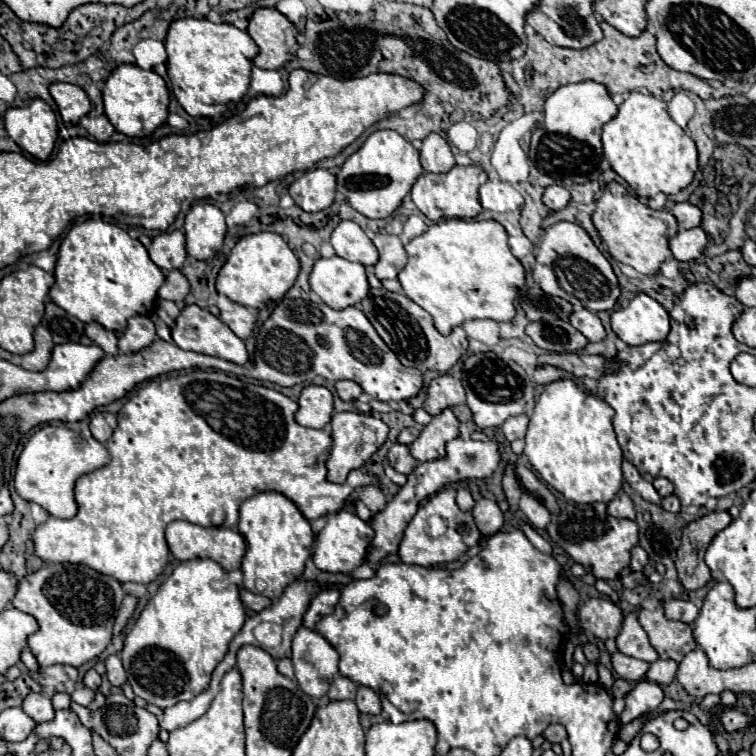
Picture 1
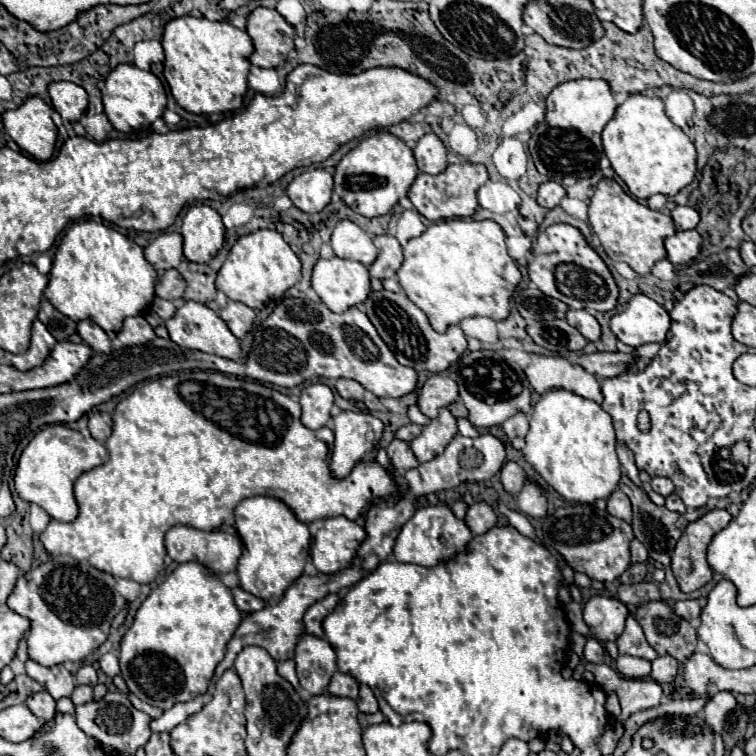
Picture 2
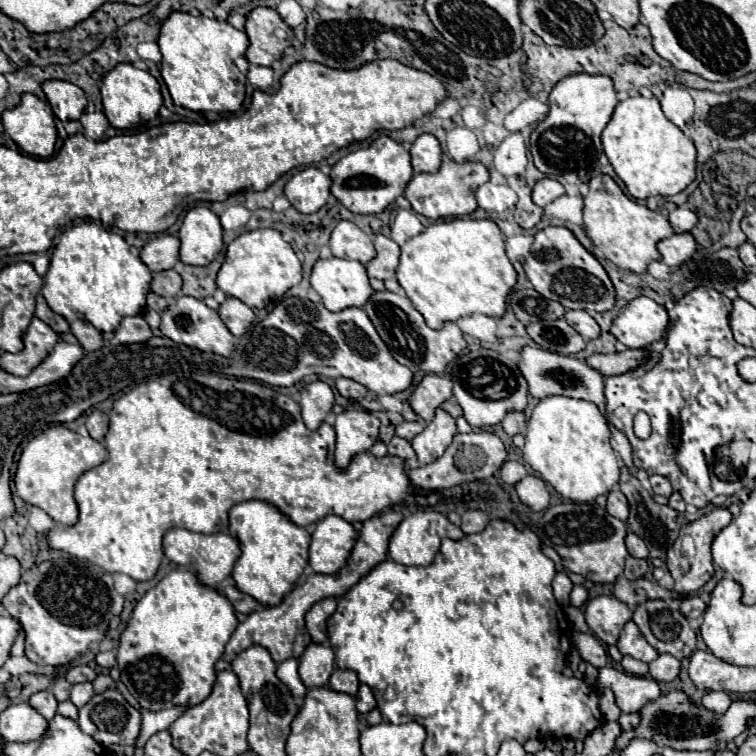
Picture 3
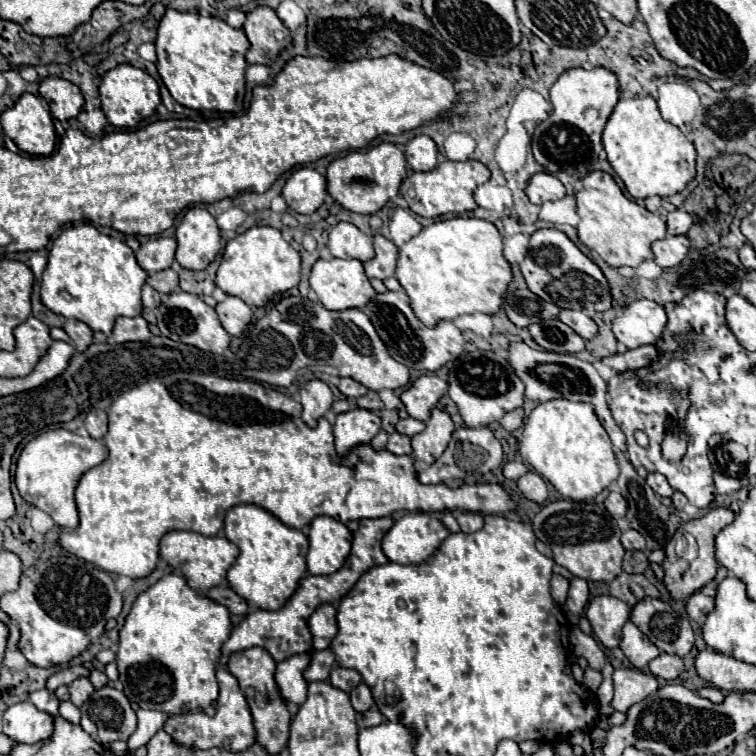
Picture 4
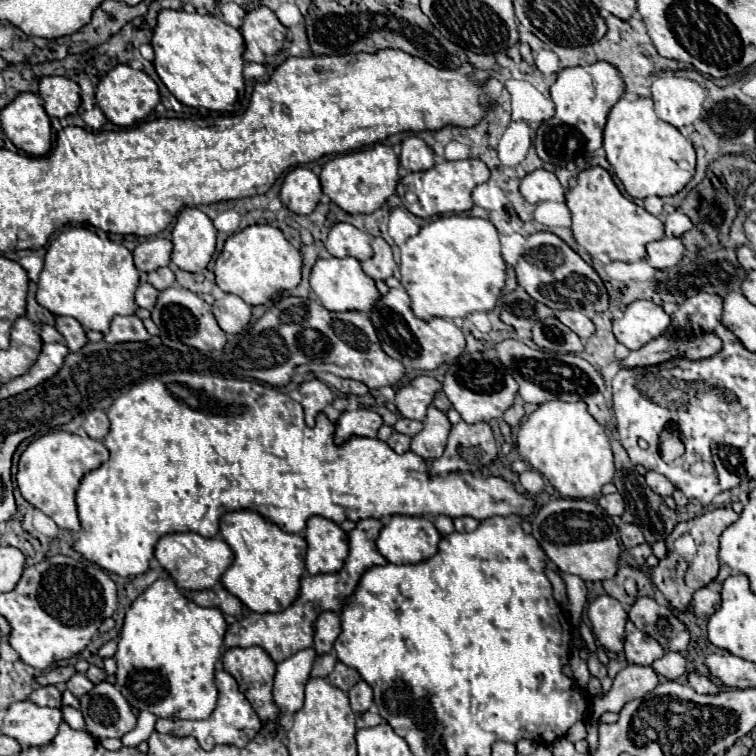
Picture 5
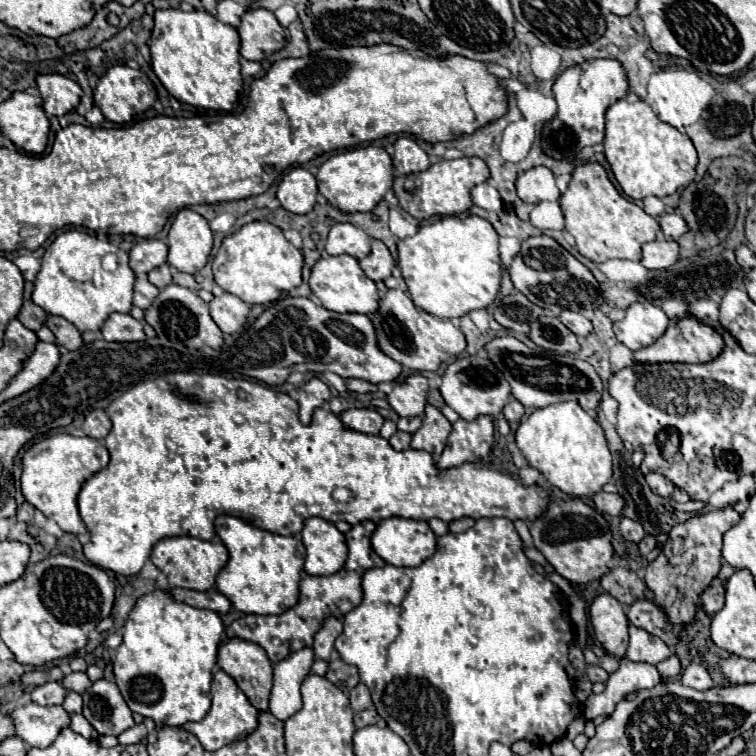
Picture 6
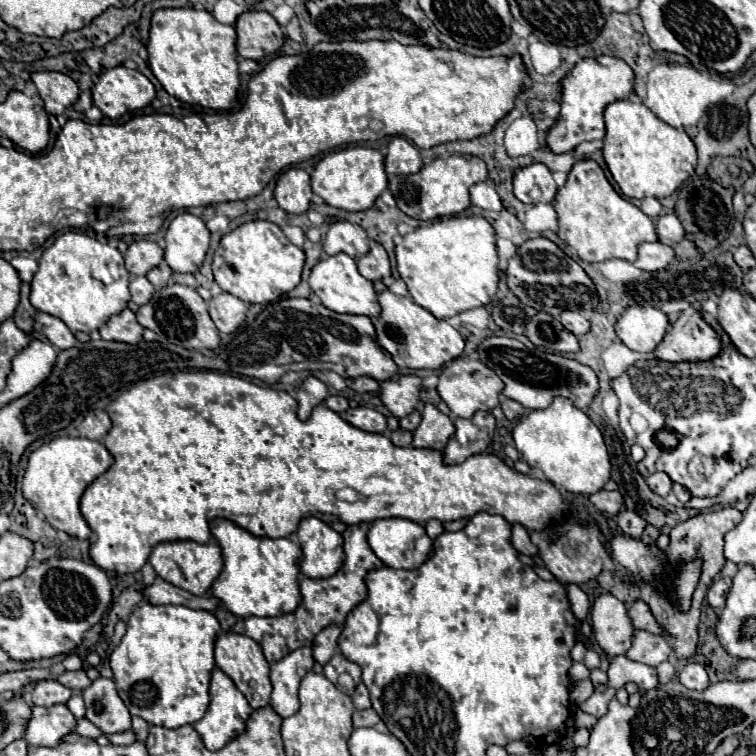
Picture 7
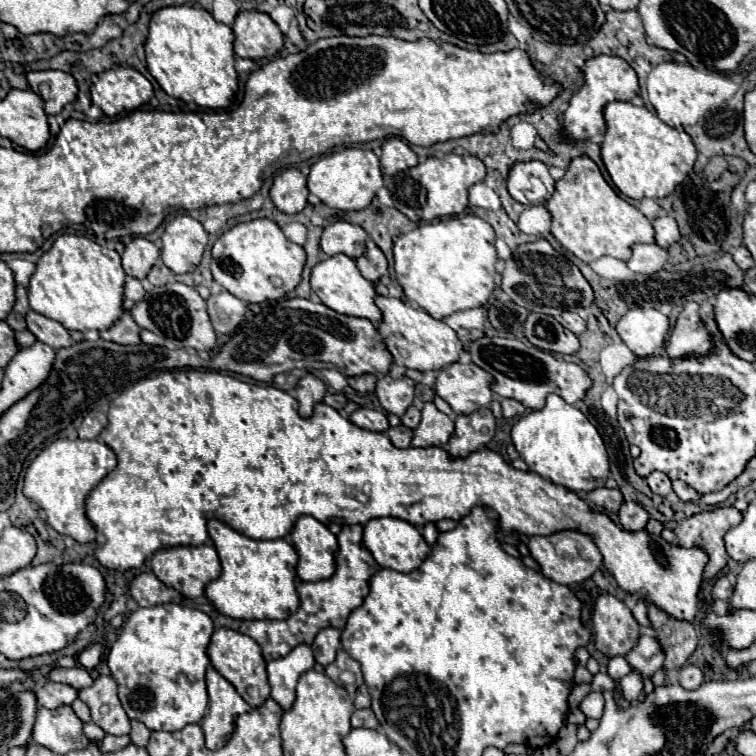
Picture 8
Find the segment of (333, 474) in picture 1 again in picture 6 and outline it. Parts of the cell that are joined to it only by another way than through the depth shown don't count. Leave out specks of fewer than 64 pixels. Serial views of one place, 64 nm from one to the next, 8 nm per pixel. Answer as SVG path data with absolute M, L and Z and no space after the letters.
M350 408L340 414L340 420L344 422L346 428L364 434L378 434L384 424L384 418L372 408Z

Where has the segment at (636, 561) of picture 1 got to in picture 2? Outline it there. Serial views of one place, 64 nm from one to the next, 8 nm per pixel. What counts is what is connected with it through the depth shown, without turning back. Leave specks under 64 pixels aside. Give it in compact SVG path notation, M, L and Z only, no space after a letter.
M636 538L630 544L630 552L632 552L632 562L646 562L646 558L648 558L644 544L640 544L640 540L636 540Z

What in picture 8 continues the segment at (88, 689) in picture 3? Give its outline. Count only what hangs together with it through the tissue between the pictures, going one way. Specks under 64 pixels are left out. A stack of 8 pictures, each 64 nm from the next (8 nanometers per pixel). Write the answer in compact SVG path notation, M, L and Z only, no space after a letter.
M54 666L54 668L48 672L48 680L52 680L52 682L62 682L62 684L70 684L70 686L74 686L76 690L86 688L86 686L92 684L92 678L90 678L88 670L84 670L82 666L74 666L74 668Z

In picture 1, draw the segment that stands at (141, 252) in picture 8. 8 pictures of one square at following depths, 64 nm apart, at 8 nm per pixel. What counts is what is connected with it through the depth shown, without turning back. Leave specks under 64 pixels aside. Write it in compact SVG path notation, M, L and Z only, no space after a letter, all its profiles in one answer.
M180 230L174 232L164 232L158 234L152 240L152 246L148 248L150 260L160 268L160 270L172 270L172 268L182 268L186 262L186 248L184 248L184 234Z

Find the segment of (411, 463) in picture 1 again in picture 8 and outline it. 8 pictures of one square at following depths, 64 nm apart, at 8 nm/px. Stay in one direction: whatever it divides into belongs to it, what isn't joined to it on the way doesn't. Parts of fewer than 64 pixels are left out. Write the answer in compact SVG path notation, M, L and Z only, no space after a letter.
M400 424L400 426L396 426L396 428L390 428L386 434L388 434L388 438L392 440L392 444L394 444L396 448L408 448L408 446L410 446L412 430L406 428L404 424Z

